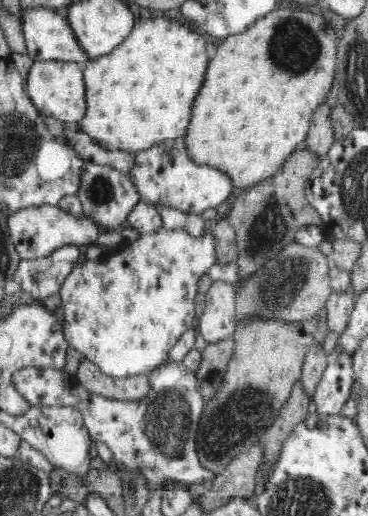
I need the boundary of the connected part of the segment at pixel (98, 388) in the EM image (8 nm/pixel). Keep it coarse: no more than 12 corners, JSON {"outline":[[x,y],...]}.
{"outline":[[84,358],[73,377],[86,391],[141,400],[147,375],[114,379]]}

